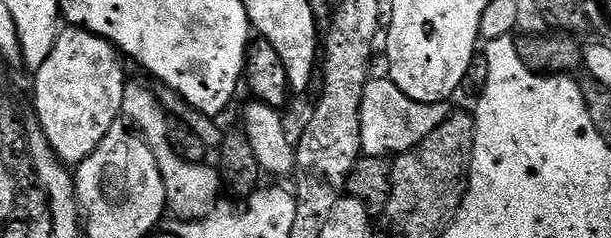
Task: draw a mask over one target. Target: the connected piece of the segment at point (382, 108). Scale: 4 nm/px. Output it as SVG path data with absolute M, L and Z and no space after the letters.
M372 77L368 81L359 109L363 154L371 160L383 160L412 150L425 140L425 136L429 136L429 132L433 132L433 128L441 128L441 124L445 124L447 117L453 113L447 102L418 102L405 96L390 77L382 77Z

